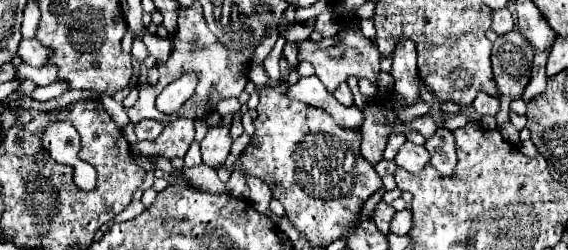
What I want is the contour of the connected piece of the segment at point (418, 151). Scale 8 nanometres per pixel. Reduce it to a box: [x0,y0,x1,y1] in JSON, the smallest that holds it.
[396,140,430,174]

